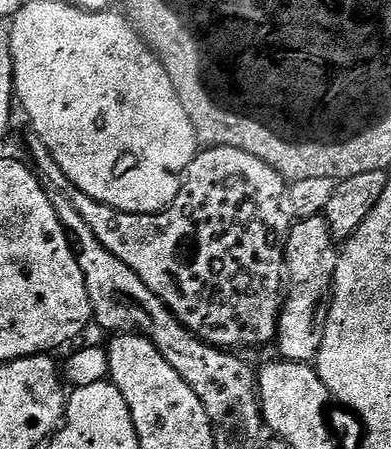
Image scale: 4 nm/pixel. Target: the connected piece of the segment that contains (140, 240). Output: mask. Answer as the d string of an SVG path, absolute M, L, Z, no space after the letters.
M30 134L28 138L29 155L33 158L31 163L38 176L52 190L63 193L63 197L67 197L67 201L71 201L71 205L79 212L79 217L83 217L84 223L87 224L87 229L91 229L91 233L95 233L95 237L99 237L99 241L103 241L103 249L107 249L107 253L115 253L115 257L119 257L119 261L123 261L123 265L135 269L139 281L143 281L143 285L147 285L147 289L151 289L151 293L155 293L155 297L159 297L173 310L173 316L191 334L199 336L203 342L210 343L212 347L220 347L222 349L253 347L256 343L272 344L276 340L281 306L283 306L286 300L286 296L283 294L287 287L285 247L289 244L291 216L287 210L287 181L279 173L275 173L275 169L271 169L271 165L267 165L267 161L259 161L259 157L251 157L251 153L243 153L243 149L205 147L198 150L197 156L191 161L188 169L185 170L179 193L166 207L161 211L154 211L151 215L136 215L130 211L120 211L111 205L103 205L99 201L95 201L95 197L87 197L87 193L83 193L83 189L76 187L67 177L67 173L63 173L59 161L55 161L55 157L47 149L47 145L43 145L41 138L35 134Z

